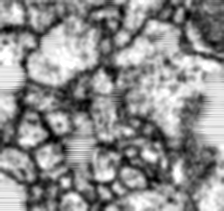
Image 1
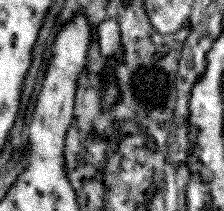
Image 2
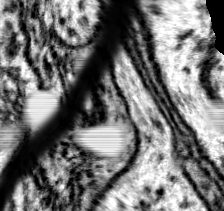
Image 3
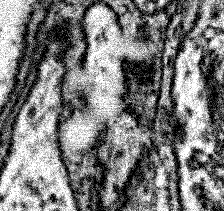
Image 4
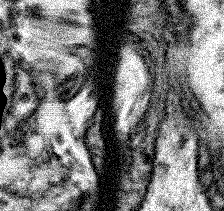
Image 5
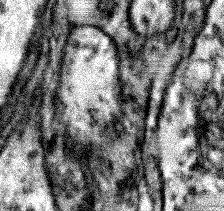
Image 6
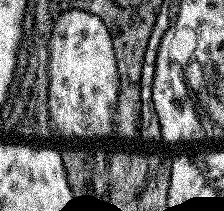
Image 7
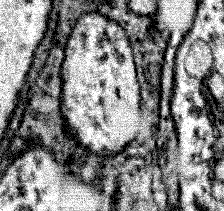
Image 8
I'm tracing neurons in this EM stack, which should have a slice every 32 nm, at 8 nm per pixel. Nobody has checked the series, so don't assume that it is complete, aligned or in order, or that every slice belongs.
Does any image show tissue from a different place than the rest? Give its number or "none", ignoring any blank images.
1

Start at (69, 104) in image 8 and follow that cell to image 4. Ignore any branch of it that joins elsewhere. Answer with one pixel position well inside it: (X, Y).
(104, 82)

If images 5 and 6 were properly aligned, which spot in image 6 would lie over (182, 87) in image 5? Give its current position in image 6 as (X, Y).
(25, 79)

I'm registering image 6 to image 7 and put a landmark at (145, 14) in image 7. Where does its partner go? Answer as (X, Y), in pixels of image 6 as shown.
(157, 42)

